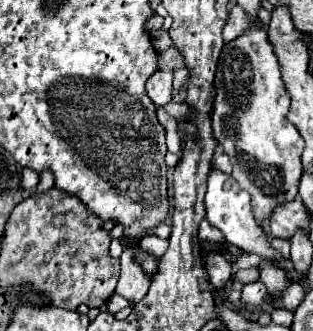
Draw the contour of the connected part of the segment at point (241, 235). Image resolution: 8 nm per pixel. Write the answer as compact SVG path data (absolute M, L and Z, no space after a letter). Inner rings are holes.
M212 168L212 172L208 174L206 220L208 220L214 228L218 228L230 244L234 244L234 246L238 246L238 248L242 248L242 250L246 250L246 252L254 252L254 254L258 254L260 258L272 260L272 262L276 262L276 264L280 264L280 262L286 260L286 258L282 258L282 256L270 246L268 234L264 232L262 226L258 226L258 222L256 222L256 218L254 218L254 214L252 214L250 194L248 194L246 190L242 190L232 176L228 176L228 174L224 174L224 172L216 170L216 168Z

